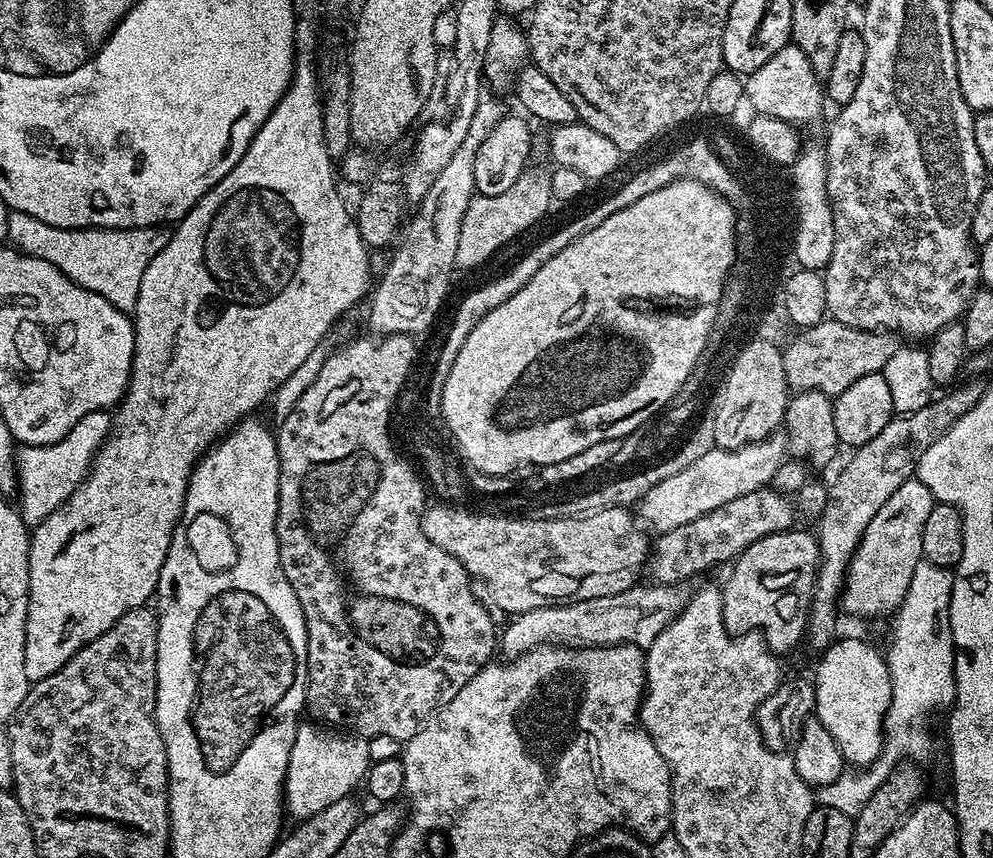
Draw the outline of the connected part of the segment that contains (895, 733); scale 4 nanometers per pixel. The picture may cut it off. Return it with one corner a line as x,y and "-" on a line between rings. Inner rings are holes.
923,558
918,566
914,566
906,598
894,616
896,625
892,628
892,641
886,647
892,697
884,715
884,745
880,748
880,757
866,770
846,770
838,782
815,789
817,805
840,810
855,818
890,773
906,761
922,760
931,752
932,732
928,729
928,716
951,709
956,699
956,647
950,630
952,577
949,569

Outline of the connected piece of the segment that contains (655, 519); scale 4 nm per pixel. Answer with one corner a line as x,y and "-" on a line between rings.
780,434
741,448
711,448
698,462
690,462
686,470
678,470
678,474
666,478
666,482
655,484
638,505
639,519
645,529
656,534
674,530
674,526
686,526
733,498
750,494
750,490
769,487
778,466
782,466
788,455
788,441

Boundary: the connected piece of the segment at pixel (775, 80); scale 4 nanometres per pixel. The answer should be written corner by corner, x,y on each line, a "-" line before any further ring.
791,42
782,50
778,50
778,54
770,58
770,62
758,66
758,70
754,70
746,77
744,94
747,107
752,107
753,113
773,116
793,126
801,126
800,124
808,124
811,120
818,119
820,111
823,110
824,104
826,105
826,92
822,87
821,77
814,74
814,66
810,66
810,58
806,58
806,54
802,54
802,50
798,50
798,46

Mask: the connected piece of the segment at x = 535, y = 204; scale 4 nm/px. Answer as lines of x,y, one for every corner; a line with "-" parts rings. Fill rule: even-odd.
546,167
525,170
518,182
506,194
501,196
475,195
462,218
462,228
458,238
455,267
476,268
484,264
499,248
504,248
516,235
527,233
532,220
543,221
548,207
553,207
552,191
550,190
551,171

